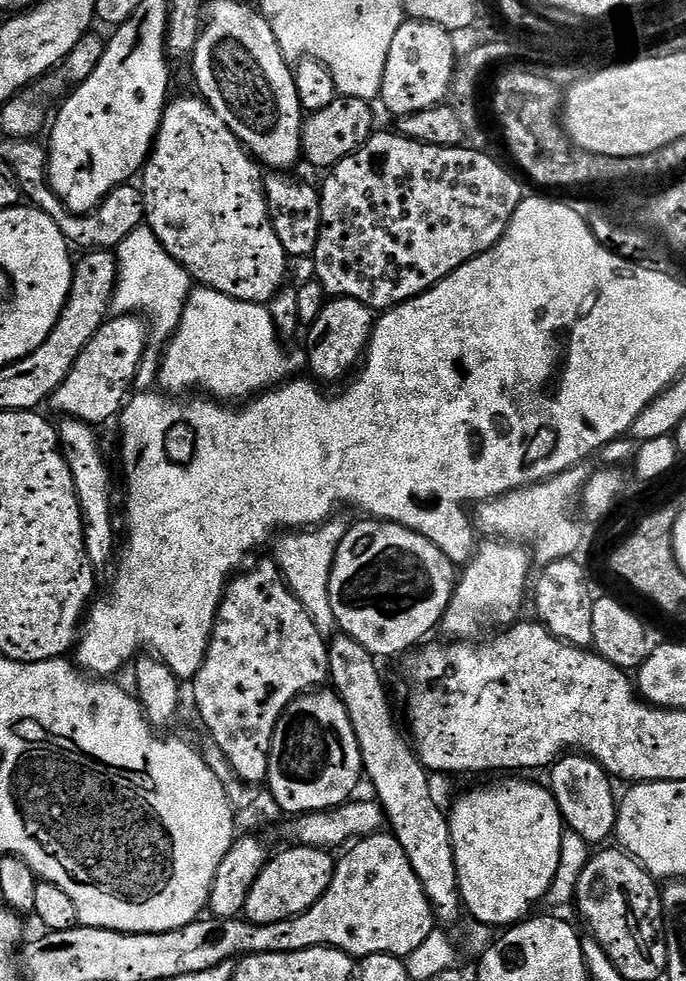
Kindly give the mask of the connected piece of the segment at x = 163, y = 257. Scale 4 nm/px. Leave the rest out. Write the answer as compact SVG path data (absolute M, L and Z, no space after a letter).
M141 226L114 250L116 253L116 289L112 295L111 311L116 314L135 314L146 321L151 335L167 341L179 326L184 307L194 281L183 266L158 242L146 226Z

